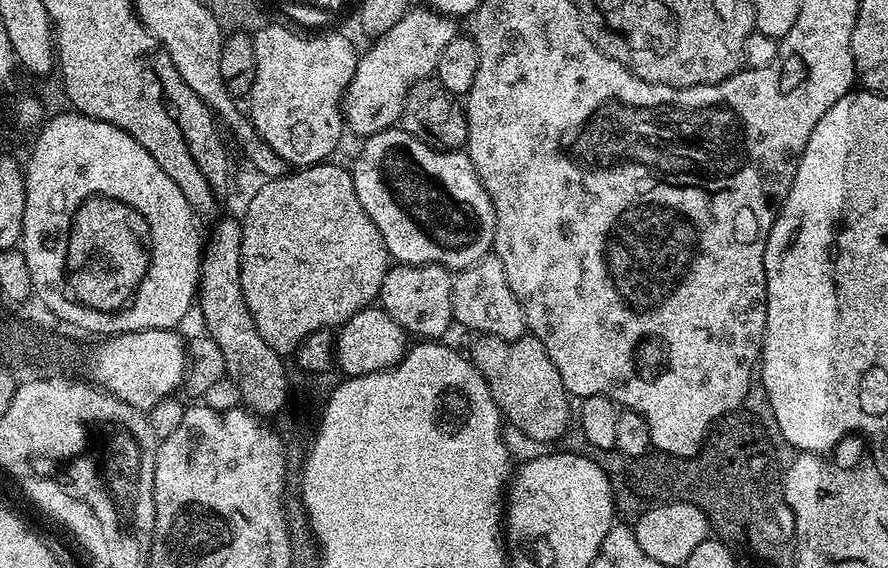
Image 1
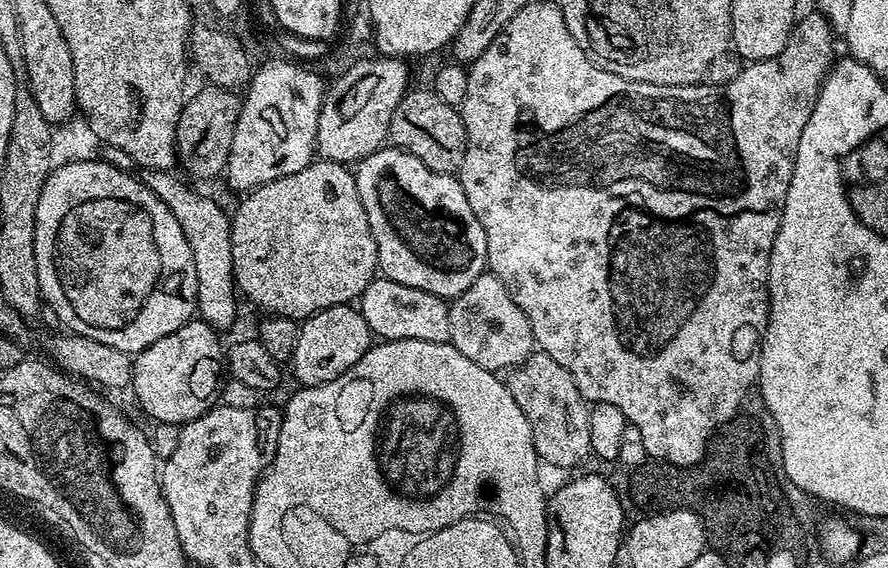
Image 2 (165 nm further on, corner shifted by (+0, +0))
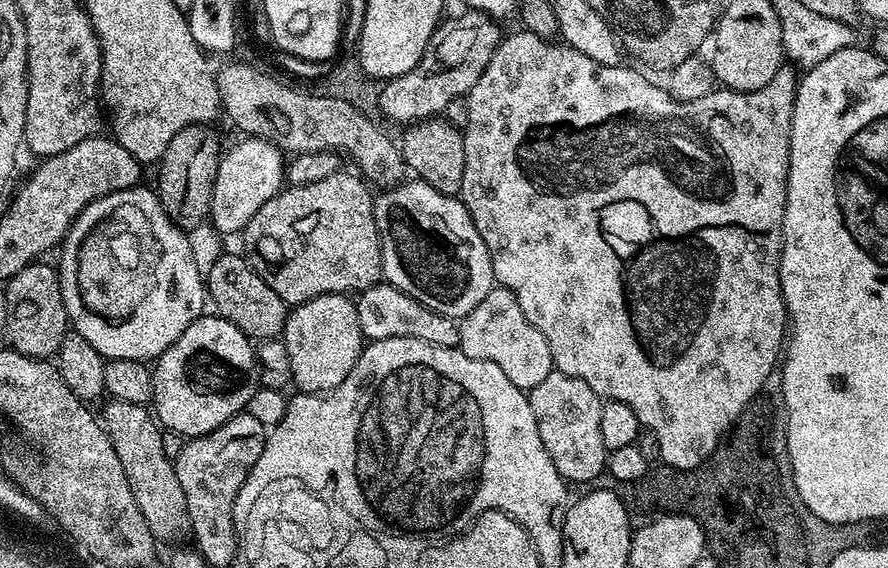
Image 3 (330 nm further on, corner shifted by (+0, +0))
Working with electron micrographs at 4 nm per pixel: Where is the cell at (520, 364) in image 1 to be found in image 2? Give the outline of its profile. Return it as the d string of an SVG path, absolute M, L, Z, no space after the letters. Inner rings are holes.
M536 350L527 360L516 365L507 373L506 383L510 390L510 398L518 402L518 410L526 414L526 418L532 427L532 437L534 438L534 450L537 456L545 465L553 464L556 468L572 468L575 464L580 464L584 459L589 459L592 447L590 446L590 407L589 401L584 399L583 394L574 386L574 378L554 362L545 352Z

